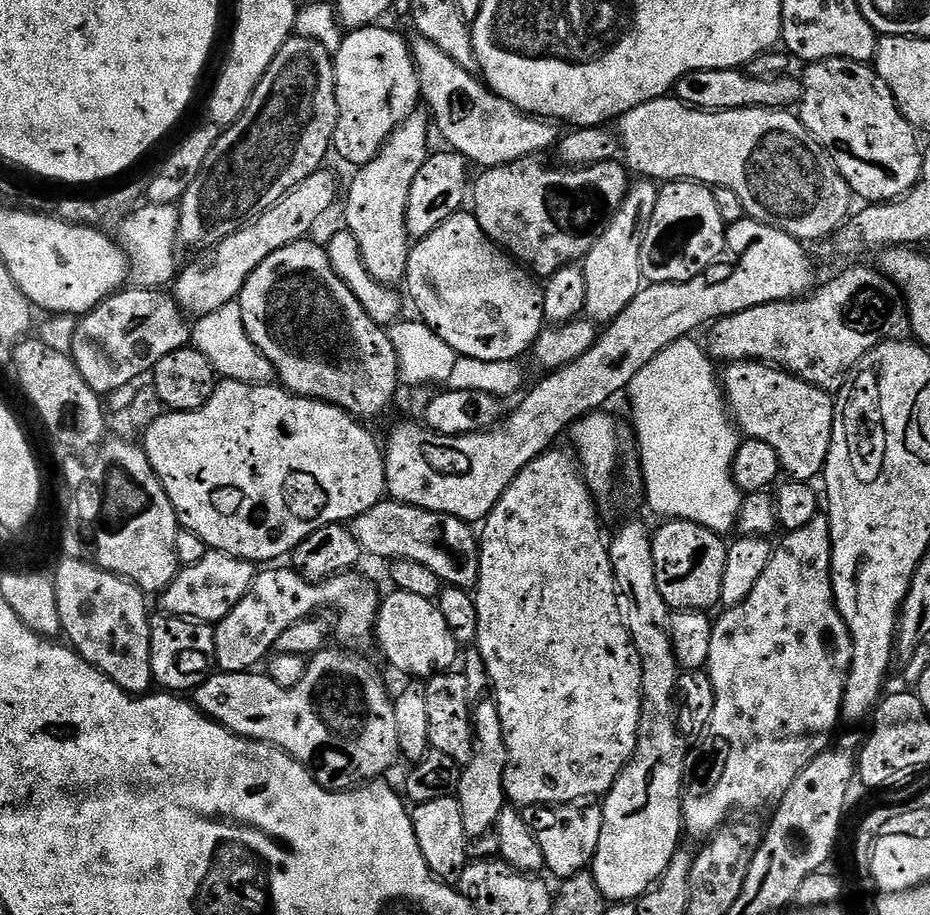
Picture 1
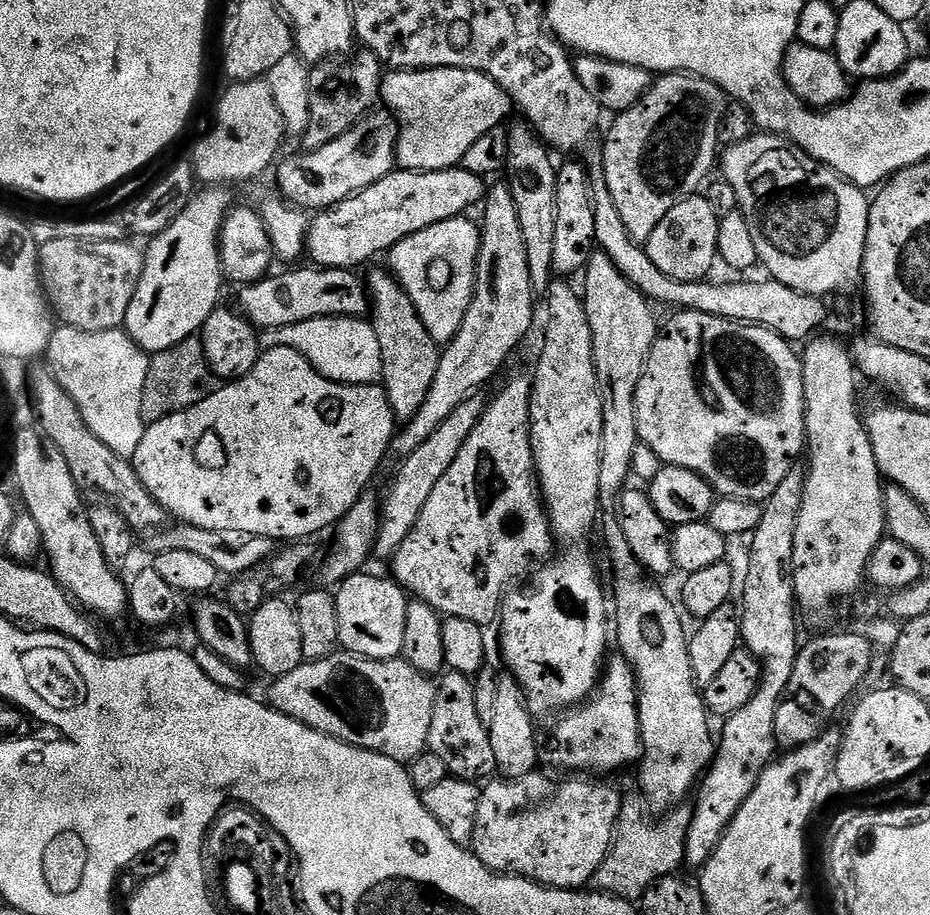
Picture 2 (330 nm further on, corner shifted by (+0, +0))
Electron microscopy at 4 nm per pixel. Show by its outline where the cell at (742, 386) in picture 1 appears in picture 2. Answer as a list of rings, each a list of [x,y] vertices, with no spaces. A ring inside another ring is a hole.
[[[680,310],[675,313],[677,316],[669,322],[668,325],[659,329],[654,346],[650,350],[650,358],[644,367],[642,378],[638,382],[638,390],[636,391],[636,421],[638,422],[638,434],[640,435],[639,443],[650,446],[650,450],[654,450],[654,454],[660,459],[661,465],[678,466],[686,470],[694,470],[694,474],[701,476],[710,487],[715,490],[717,497],[727,498],[729,500],[754,500],[763,502],[770,498],[770,494],[774,494],[774,489],[782,482],[782,478],[786,478],[786,474],[790,474],[792,468],[797,467],[800,451],[803,453],[806,448],[806,394],[804,393],[804,366],[801,357],[798,355],[791,343],[781,337],[778,333],[772,332],[768,328],[761,328],[758,325],[739,324],[732,320],[724,320],[722,317],[711,316],[710,314]]]

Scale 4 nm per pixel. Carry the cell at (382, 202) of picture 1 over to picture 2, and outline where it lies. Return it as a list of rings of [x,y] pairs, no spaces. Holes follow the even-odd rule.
[[[391,271],[372,272],[366,276],[370,293],[372,329],[378,334],[378,346],[382,346],[382,387],[397,421],[407,422],[418,414],[430,386],[434,386],[434,374],[438,374],[441,345],[430,336],[426,326],[410,302],[410,294],[396,280]]]

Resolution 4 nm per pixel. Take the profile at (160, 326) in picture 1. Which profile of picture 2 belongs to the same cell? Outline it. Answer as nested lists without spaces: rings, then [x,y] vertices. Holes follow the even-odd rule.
[[[293,267],[281,276],[269,274],[256,284],[239,289],[239,311],[258,330],[294,326],[298,322],[327,320],[329,318],[364,318],[370,312],[370,293],[367,283],[356,277],[351,268]]]

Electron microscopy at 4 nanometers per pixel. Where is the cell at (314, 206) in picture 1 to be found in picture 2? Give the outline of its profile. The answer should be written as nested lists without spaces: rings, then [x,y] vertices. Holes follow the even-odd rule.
[[[372,119],[361,120],[346,134],[334,138],[334,142],[326,142],[326,146],[318,150],[305,151],[304,156],[292,156],[284,165],[281,163],[275,169],[276,184],[280,187],[279,195],[287,200],[289,205],[301,210],[323,210],[333,208],[355,192],[365,192],[374,182],[390,175],[397,167],[398,132],[391,119]]]

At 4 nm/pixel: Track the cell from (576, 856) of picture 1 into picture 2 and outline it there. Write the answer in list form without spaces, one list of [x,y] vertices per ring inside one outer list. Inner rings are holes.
[[[616,654],[607,661],[600,677],[600,683],[592,695],[583,704],[561,715],[556,724],[556,733],[552,736],[552,745],[547,745],[542,760],[546,765],[553,764],[561,768],[564,774],[604,774],[616,772],[627,764],[635,765],[643,757],[643,732],[640,729],[640,690],[637,687],[636,671],[623,656]]]

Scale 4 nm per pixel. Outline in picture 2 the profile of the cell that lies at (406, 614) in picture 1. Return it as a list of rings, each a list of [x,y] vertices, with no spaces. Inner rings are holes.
[[[364,575],[348,577],[334,592],[341,649],[371,660],[395,660],[404,651],[402,638],[406,634],[409,593],[395,579]]]

